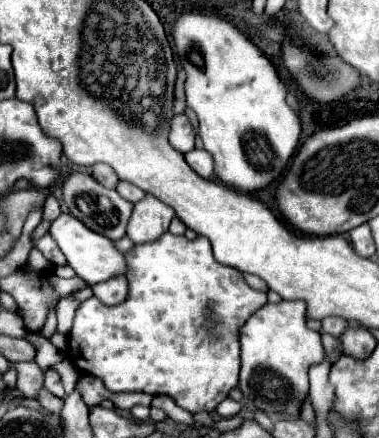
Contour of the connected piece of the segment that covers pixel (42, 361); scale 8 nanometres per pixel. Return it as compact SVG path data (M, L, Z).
M27 332L25 338L35 346L35 350L37 350L35 362L41 370L47 370L47 368L51 368L53 364L57 364L61 360L59 350L47 338L43 338L39 332Z

